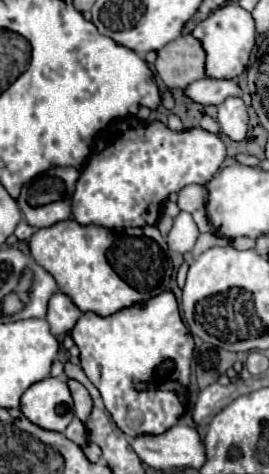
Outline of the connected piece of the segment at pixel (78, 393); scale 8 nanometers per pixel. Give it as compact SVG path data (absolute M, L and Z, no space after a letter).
M68 380L68 386L70 386L70 392L72 392L72 398L74 398L74 406L76 406L76 416L86 424L90 412L92 412L92 398L88 394L88 390L76 382L76 380Z

